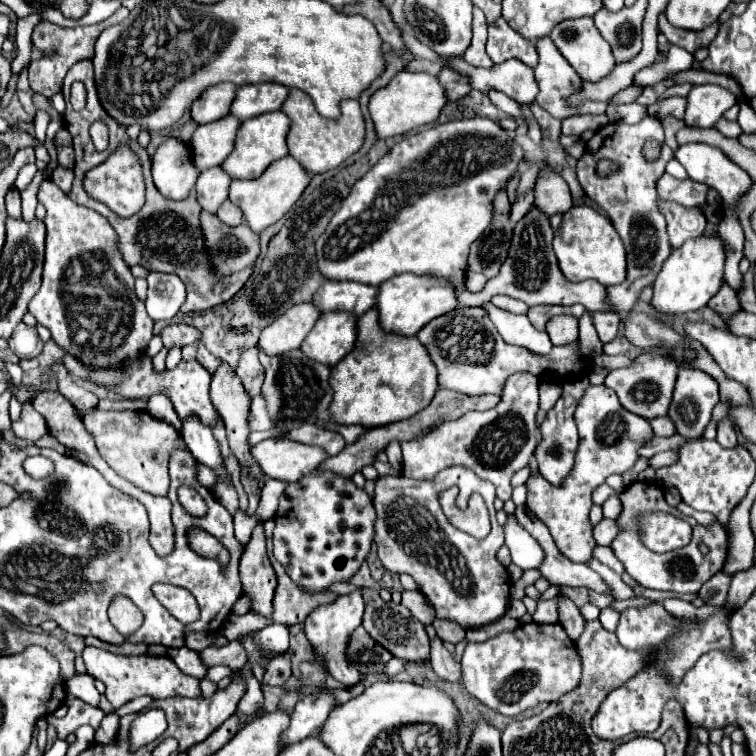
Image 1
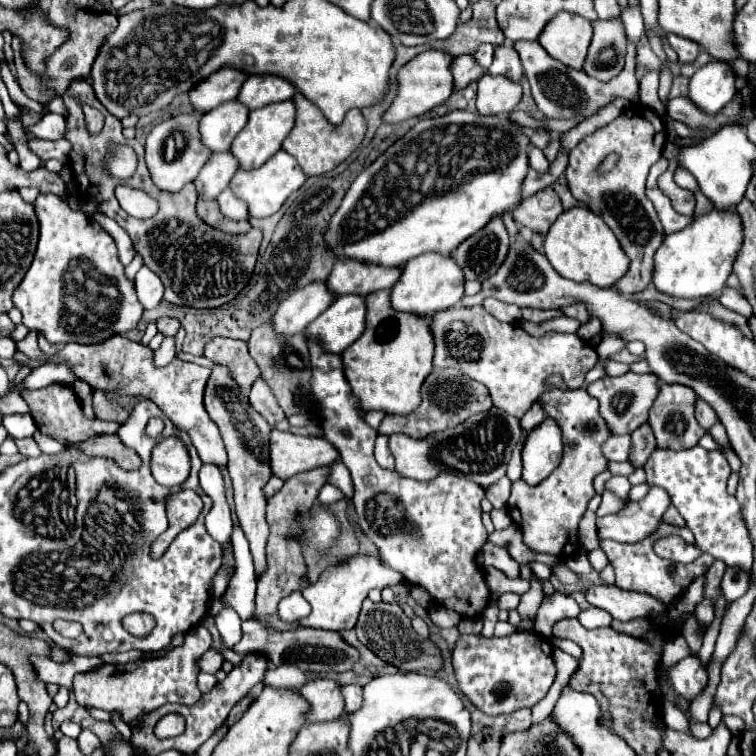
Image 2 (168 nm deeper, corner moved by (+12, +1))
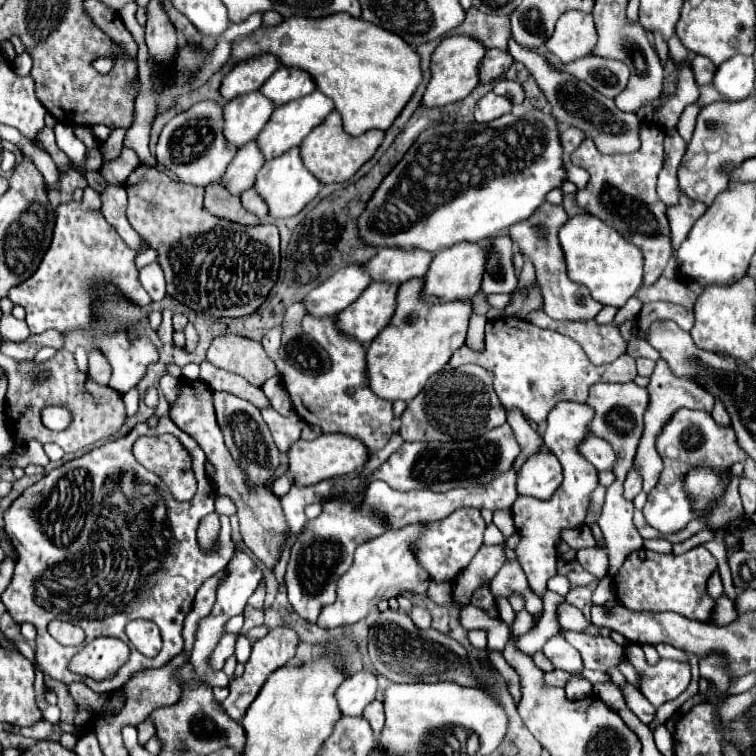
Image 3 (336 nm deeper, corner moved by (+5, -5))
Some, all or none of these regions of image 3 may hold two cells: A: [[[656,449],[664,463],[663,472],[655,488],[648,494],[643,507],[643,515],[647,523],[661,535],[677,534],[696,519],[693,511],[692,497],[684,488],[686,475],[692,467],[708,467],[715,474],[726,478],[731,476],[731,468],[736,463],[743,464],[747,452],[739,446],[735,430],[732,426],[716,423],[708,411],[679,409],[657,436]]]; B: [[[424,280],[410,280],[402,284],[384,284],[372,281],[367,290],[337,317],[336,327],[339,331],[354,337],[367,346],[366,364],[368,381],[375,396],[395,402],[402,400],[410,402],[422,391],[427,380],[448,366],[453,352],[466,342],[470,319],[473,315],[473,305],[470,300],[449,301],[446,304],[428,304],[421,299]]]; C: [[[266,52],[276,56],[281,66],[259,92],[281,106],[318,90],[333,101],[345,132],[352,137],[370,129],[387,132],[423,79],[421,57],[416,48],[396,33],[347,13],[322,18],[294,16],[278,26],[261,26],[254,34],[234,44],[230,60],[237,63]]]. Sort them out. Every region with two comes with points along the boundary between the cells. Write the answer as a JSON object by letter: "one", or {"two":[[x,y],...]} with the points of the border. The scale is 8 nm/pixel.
{"A":"one","B":{"two":[[400,284],[395,297],[394,315],[367,347]]},"C":{"two":[[281,65],[302,68],[310,75],[316,89]]}}

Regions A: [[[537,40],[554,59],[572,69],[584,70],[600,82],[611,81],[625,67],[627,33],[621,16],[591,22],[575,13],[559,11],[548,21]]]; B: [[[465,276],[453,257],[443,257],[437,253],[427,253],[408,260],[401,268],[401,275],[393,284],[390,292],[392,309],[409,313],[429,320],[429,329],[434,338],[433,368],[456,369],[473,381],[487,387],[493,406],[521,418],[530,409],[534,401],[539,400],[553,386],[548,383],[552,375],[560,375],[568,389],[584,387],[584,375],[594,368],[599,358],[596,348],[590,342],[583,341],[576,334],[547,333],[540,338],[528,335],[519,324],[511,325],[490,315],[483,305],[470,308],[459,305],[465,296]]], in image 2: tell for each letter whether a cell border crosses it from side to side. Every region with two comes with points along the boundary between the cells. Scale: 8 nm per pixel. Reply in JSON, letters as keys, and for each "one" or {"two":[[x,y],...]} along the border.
{"A":{"two":[[591,22],[592,36],[583,60],[583,69]]},"B":{"two":[[458,305],[439,310],[428,319]]}}

